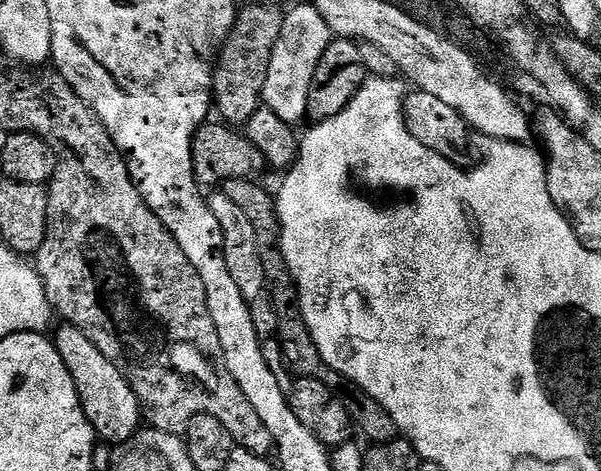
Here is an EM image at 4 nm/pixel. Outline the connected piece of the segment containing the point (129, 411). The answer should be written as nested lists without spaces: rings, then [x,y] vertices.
[[[66,323],[60,326],[53,333],[55,349],[61,355],[69,375],[73,375],[73,383],[81,399],[81,411],[85,411],[85,419],[89,419],[96,438],[111,447],[130,441],[133,434],[139,432],[145,414],[125,375],[121,375],[121,371],[117,371],[117,367],[113,367],[113,363],[109,363],[109,359],[105,359],[93,343],[89,343],[89,338],[77,331],[77,327]]]

